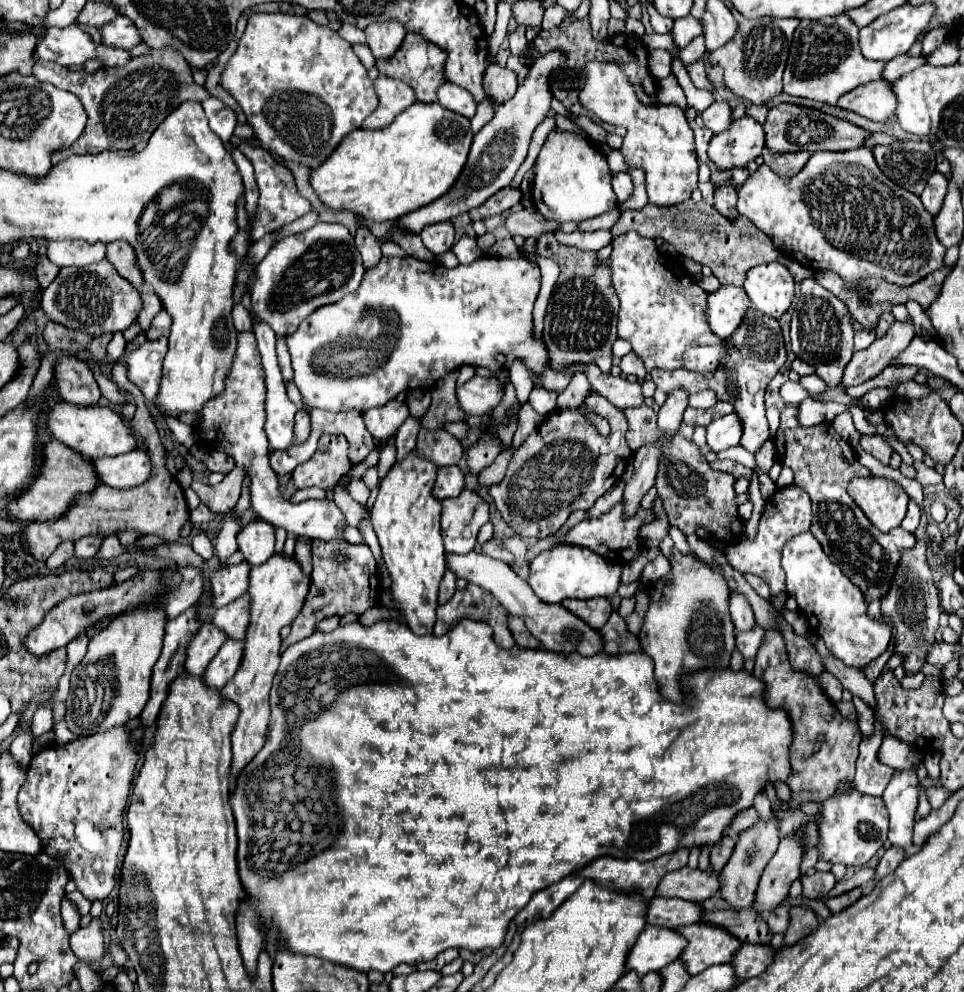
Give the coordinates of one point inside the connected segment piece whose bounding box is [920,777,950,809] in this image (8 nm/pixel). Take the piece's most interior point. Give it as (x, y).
(936, 793)

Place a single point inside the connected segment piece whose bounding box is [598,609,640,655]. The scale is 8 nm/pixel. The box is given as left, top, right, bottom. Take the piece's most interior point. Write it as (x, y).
(617, 640)

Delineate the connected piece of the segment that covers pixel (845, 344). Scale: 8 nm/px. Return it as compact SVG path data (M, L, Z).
M812 277L800 281L800 299L792 313L792 351L800 359L814 365L814 373L828 385L836 387L842 381L842 373L846 363L854 355L854 331L852 331L852 317L846 305L830 295L824 287L820 287Z

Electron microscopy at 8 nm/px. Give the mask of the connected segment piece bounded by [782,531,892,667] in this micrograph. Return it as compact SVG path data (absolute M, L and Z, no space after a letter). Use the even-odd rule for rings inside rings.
M810 531L792 537L784 545L784 549L782 549L782 567L786 571L788 595L798 601L798 609L808 619L808 623L814 627L816 635L820 635L824 639L828 651L836 659L840 659L848 667L866 667L870 661L874 661L878 655L882 655L886 651L886 647L890 643L890 637L892 637L892 627L888 623L874 621L868 615L868 601L864 599L862 591L840 571L840 567L836 567L826 557L826 553L822 551L822 545L814 539L814 535Z

